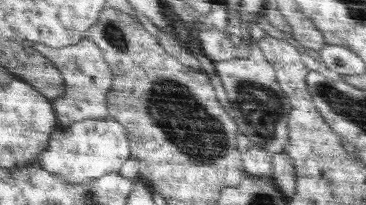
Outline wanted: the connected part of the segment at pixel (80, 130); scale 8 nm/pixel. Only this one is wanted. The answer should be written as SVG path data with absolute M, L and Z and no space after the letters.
M108 116L101 120L86 120L67 128L61 125L53 133L50 149L42 155L42 163L46 169L50 169L50 173L63 177L67 182L83 184L120 171L128 157L132 157L128 129L114 117Z

